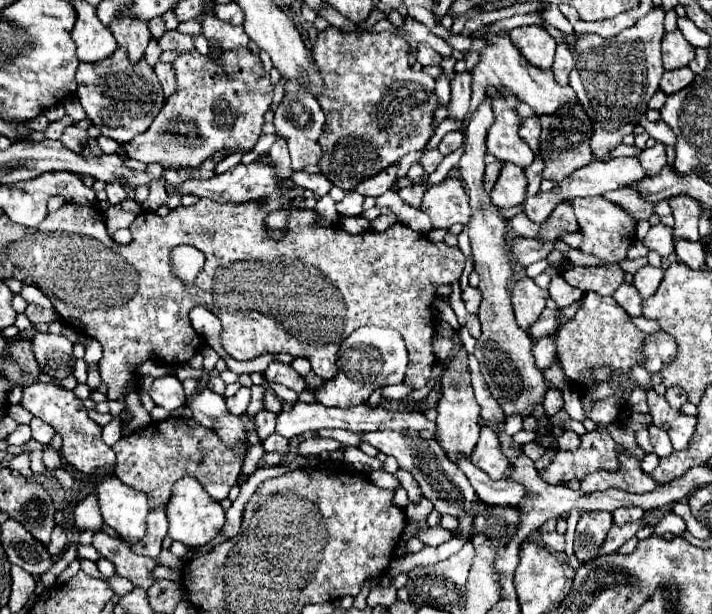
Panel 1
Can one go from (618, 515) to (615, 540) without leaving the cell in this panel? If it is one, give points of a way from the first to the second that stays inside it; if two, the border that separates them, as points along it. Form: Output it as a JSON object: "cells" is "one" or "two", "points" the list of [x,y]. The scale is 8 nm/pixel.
{"cells":"two","points":[[614,523],[618,524],[619,526],[624,526],[628,525],[629,522],[640,520],[642,517],[646,516]]}

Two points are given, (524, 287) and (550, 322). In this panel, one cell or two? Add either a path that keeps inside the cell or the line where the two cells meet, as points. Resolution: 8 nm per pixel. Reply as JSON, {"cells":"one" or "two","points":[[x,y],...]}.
{"cells":"two","points":[[529,332],[531,326],[535,322],[537,322],[537,320],[541,317],[541,314],[543,313],[543,310],[545,310],[546,307]]}

